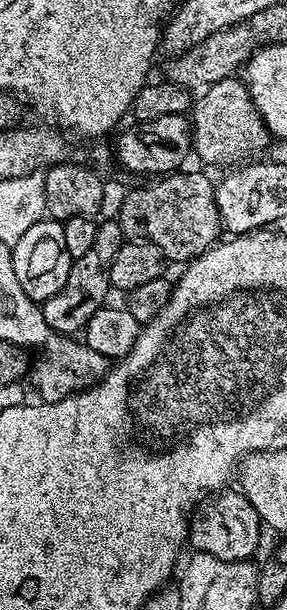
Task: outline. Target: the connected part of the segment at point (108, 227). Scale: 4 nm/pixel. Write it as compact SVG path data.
M116 221L101 222L97 226L92 248L82 257L72 260L66 285L62 285L62 289L54 293L54 297L45 299L42 304L46 325L50 325L52 331L69 337L75 336L83 332L96 310L105 306L107 299L104 298L107 297L108 291L110 292L110 265L114 257L118 257L118 249L125 241L125 235Z

